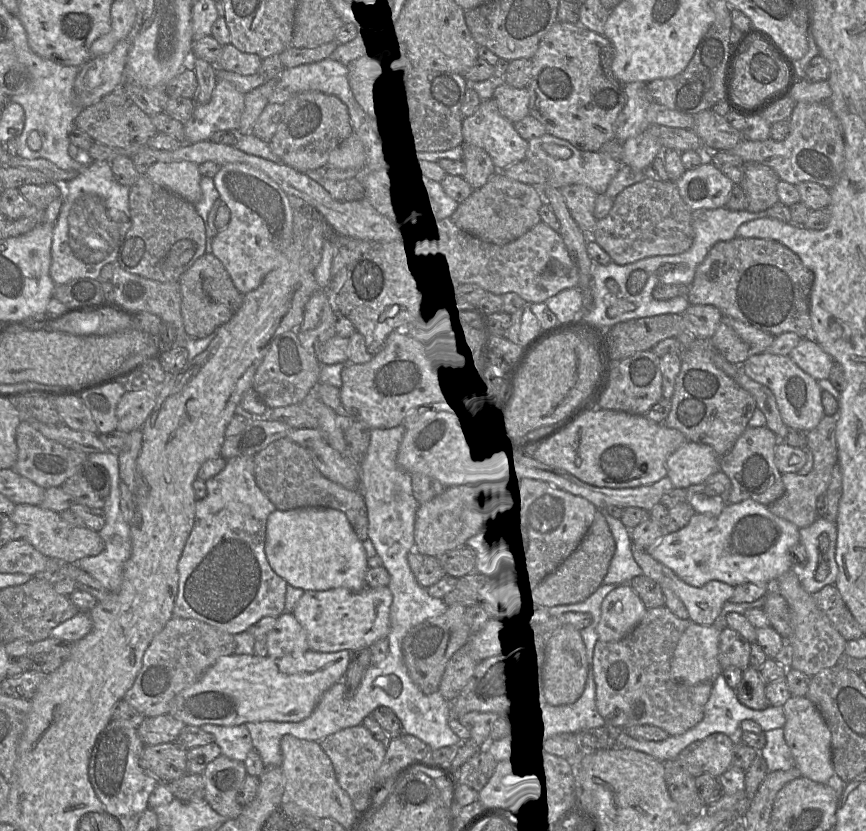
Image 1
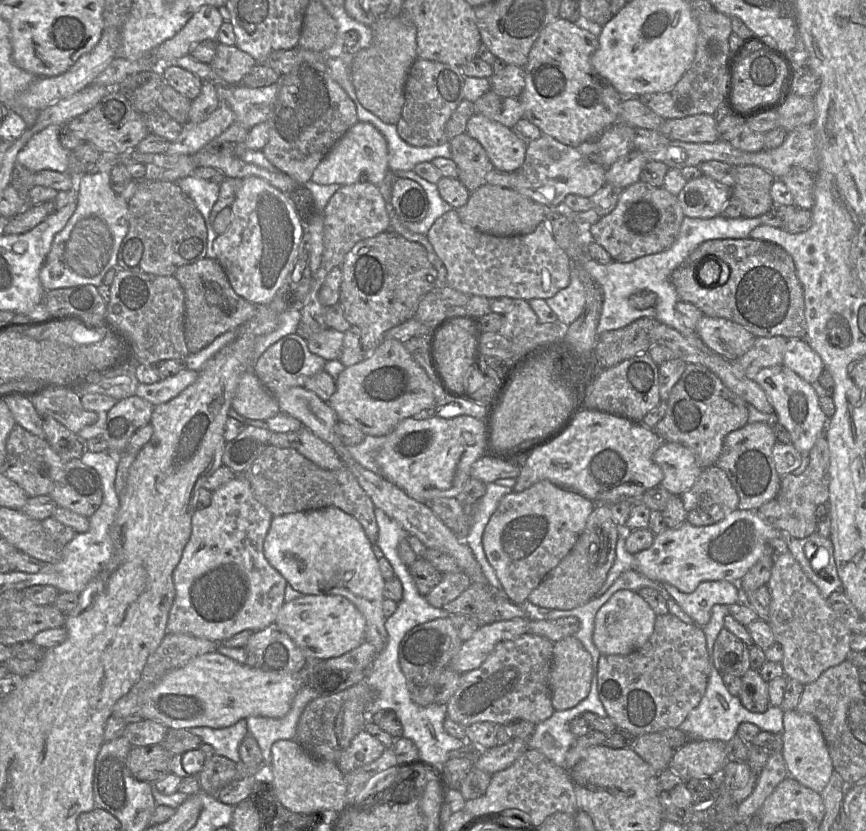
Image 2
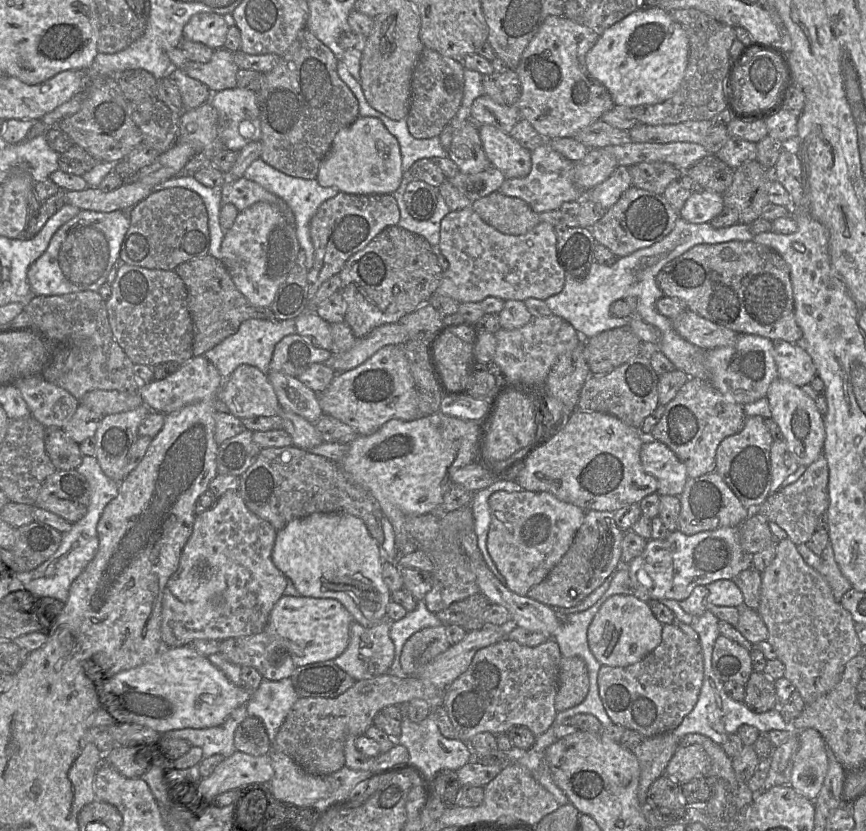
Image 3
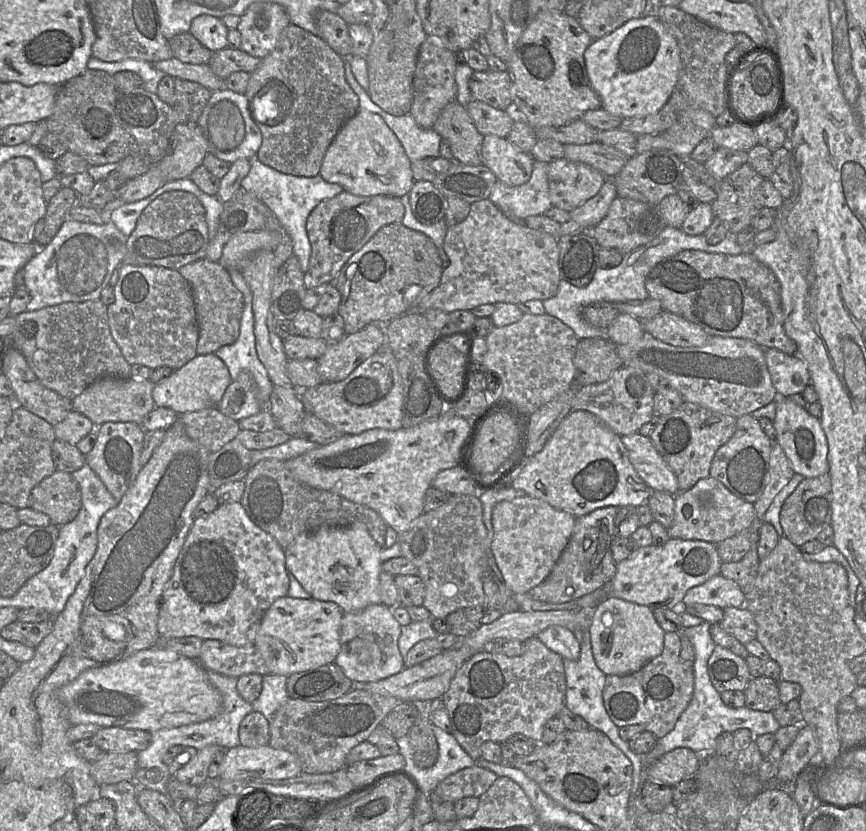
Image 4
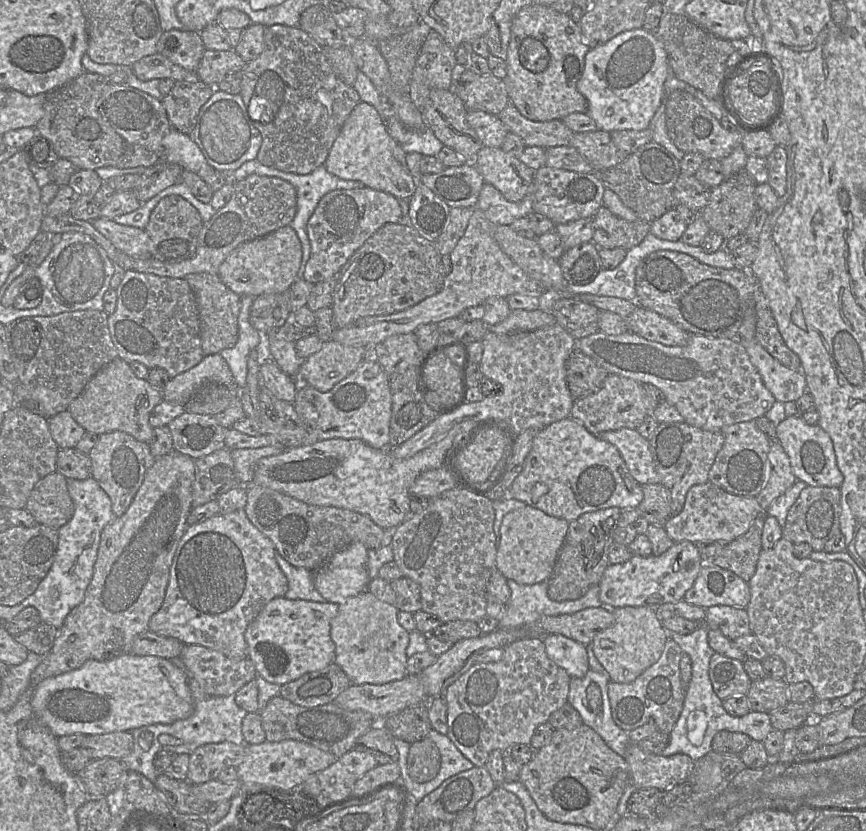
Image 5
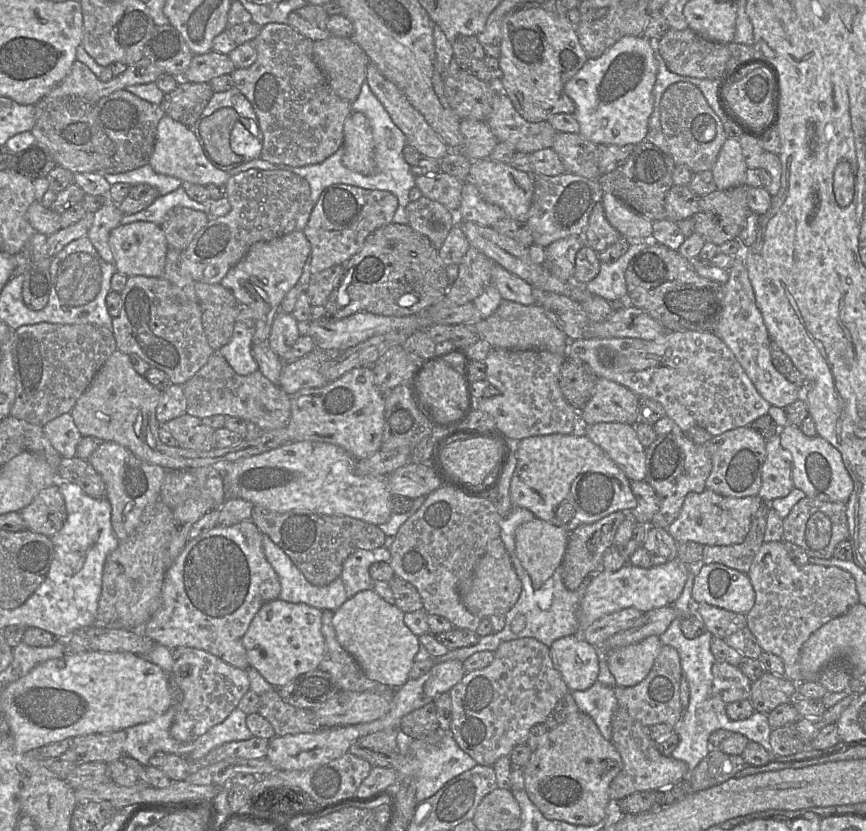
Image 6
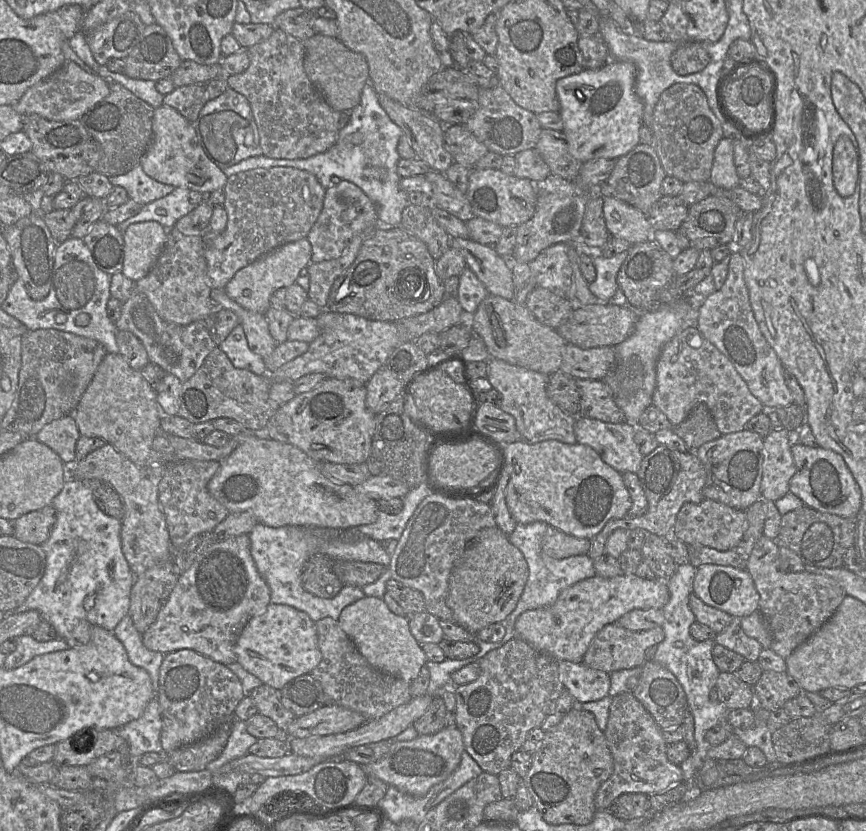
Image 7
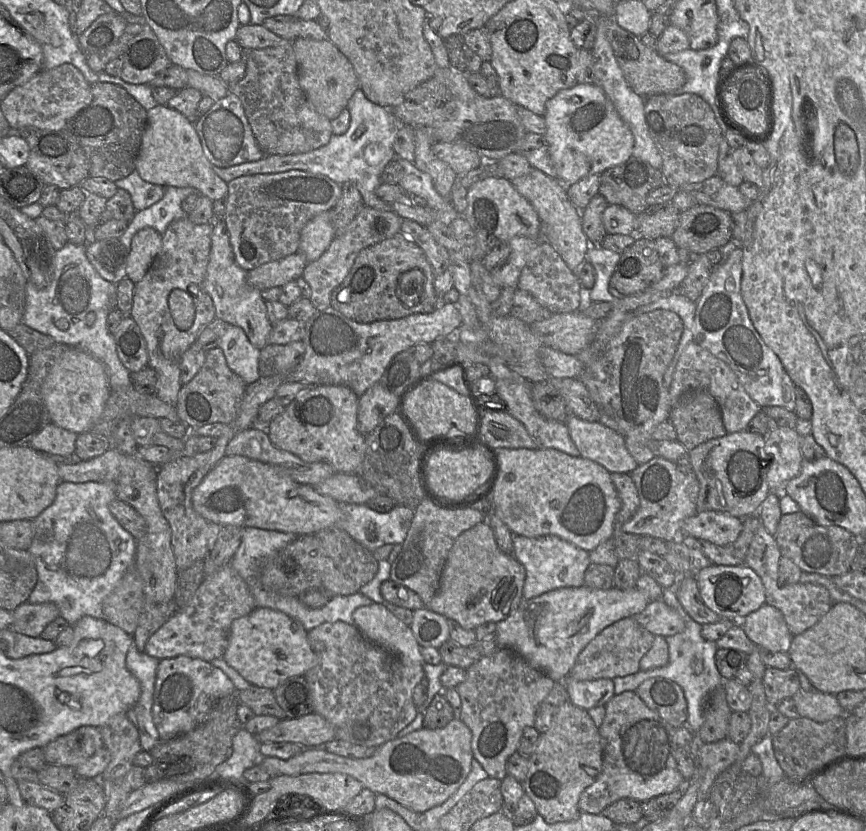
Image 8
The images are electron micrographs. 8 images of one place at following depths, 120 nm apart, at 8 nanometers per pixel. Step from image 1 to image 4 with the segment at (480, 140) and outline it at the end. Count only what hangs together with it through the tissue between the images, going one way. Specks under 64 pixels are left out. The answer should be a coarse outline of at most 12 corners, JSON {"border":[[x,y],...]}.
{"border":[[483,138],[482,164],[499,182],[529,181],[534,160],[507,138]]}

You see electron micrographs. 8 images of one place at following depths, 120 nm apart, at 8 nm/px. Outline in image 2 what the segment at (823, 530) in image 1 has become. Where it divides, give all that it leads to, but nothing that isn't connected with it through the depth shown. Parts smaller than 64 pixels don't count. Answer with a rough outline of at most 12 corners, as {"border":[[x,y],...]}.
{"border":[[781,538],[824,599],[842,590],[830,538]]}

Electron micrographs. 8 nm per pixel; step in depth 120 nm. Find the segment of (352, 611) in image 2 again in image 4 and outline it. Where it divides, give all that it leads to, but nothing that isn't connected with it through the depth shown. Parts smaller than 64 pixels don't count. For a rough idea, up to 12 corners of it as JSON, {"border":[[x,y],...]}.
{"border":[[285,595],[254,645],[269,674],[334,662],[335,602]]}

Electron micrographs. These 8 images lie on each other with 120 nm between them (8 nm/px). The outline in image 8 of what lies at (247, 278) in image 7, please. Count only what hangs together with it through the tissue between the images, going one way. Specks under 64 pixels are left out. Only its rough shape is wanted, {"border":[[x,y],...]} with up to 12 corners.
{"border":[[297,251],[248,271],[260,291],[301,277],[307,264]]}

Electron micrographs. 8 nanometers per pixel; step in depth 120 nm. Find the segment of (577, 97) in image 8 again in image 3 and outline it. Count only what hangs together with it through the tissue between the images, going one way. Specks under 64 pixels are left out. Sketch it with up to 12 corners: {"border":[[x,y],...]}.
{"border":[[641,7],[599,35],[590,75],[615,106],[679,88],[689,39]]}

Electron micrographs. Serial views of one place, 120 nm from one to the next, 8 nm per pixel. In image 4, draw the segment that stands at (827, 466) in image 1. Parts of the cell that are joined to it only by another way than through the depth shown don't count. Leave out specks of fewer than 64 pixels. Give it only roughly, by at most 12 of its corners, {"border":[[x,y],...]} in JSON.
{"border":[[829,473],[804,478],[780,511],[797,547],[831,524]]}

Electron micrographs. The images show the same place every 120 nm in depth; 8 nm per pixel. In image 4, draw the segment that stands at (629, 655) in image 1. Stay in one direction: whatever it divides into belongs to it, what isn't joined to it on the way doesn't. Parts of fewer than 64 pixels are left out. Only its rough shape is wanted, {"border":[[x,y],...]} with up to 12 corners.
{"border":[[679,633],[640,670],[606,675],[603,702],[618,727],[658,739],[694,691]]}

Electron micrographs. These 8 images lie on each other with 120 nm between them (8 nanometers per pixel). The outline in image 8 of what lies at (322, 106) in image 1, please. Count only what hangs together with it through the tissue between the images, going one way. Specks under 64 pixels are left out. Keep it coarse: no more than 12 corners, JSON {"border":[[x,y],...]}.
{"border":[[293,43],[245,51],[240,99],[264,156],[327,145]]}

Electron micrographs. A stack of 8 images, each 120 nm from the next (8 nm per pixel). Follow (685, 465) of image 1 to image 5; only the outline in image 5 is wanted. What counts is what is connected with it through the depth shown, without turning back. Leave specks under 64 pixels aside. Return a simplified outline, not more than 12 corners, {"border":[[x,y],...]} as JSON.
{"border":[[636,429],[594,435],[618,449],[641,486],[660,484],[649,441]]}

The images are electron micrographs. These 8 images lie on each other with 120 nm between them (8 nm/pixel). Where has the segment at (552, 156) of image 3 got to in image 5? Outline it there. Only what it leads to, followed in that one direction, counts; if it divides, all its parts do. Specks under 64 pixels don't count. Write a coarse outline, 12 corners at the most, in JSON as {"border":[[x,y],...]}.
{"border":[[485,183],[474,208],[496,224],[533,212],[533,195],[508,201]]}

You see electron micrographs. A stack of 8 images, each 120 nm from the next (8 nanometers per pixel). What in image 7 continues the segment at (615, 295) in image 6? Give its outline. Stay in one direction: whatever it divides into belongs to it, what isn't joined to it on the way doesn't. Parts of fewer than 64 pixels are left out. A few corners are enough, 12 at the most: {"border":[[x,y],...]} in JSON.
{"border":[[590,251],[596,278],[591,293],[608,302],[618,289],[616,277],[628,251],[605,258]]}

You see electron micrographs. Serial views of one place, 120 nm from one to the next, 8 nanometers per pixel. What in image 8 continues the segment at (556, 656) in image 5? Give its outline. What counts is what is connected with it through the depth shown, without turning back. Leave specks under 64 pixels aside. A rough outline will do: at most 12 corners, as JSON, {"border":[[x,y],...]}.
{"border":[[609,678],[563,682],[568,700],[585,710],[615,695]]}

